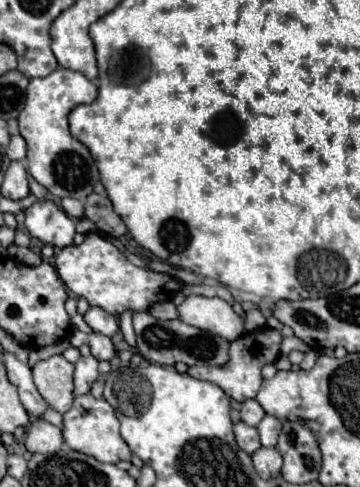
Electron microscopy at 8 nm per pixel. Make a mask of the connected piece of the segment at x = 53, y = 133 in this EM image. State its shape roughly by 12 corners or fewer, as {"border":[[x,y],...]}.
{"border":[[57,68],[27,86],[19,132],[27,172],[83,200],[99,172],[71,136],[69,112],[97,84]]}

